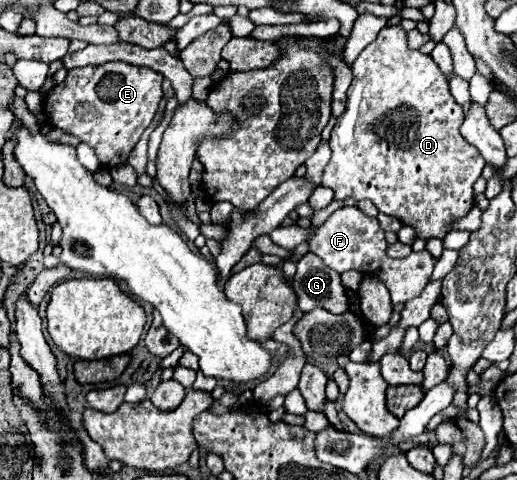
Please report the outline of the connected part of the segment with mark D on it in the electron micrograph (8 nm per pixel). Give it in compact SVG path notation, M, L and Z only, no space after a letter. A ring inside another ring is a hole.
M398 25L384 27L356 57L350 69L354 79L348 89L346 109L336 119L330 135L332 159L324 169L322 185L330 187L338 201L370 199L380 213L398 217L404 225L412 225L422 239L442 239L446 225L472 209L473 185L486 165L476 147L460 135L464 109L452 97L446 75L430 55L408 49L406 31Z

